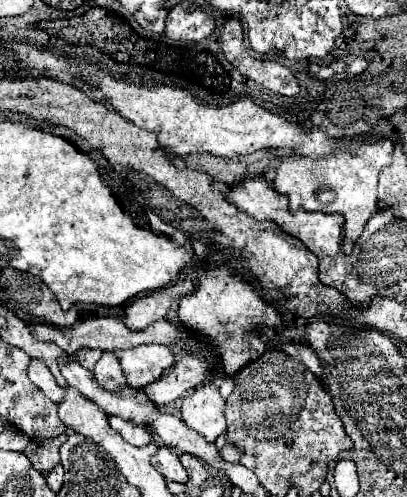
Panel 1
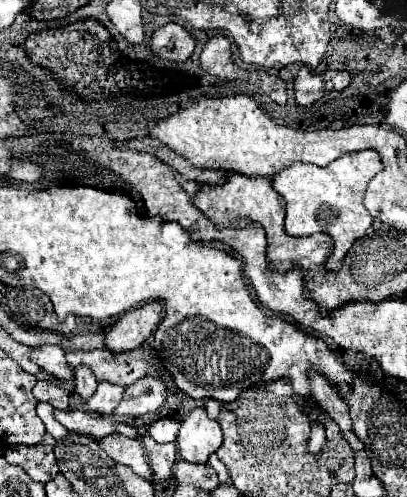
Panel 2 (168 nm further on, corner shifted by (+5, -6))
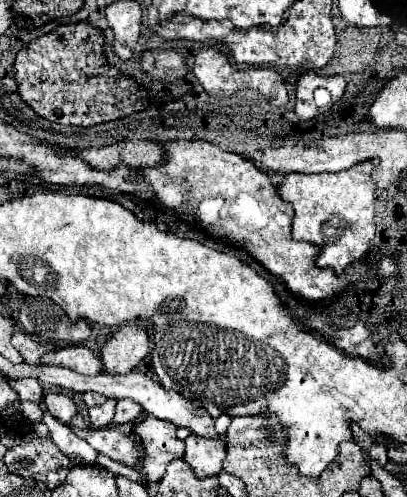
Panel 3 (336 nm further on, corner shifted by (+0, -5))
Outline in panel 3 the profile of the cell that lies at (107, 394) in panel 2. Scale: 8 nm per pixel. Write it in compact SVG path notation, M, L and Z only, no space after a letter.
M107 399L103 405L89 409L89 421L93 429L103 429L111 423L113 413L115 413L115 403L117 403L115 399Z

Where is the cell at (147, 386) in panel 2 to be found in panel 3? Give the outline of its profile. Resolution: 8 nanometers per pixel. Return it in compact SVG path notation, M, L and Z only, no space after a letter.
M123 399L123 401L117 401L117 407L115 407L115 417L113 417L113 423L115 425L123 425L123 423L131 423L133 419L137 419L139 415L143 413L143 409L135 403L135 401L129 401L129 399Z

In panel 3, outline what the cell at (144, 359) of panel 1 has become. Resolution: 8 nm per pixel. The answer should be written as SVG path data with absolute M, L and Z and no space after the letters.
M77 345L61 347L53 353L47 353L41 363L75 369L81 375L99 375L103 371L103 365L99 361L99 357L95 353L91 353L91 349Z

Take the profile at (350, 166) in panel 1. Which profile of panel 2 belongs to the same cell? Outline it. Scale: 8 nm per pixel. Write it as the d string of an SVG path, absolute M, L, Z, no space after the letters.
M358 150L354 154L344 154L342 158L330 162L326 168L298 162L272 178L274 190L286 200L284 226L290 236L326 232L334 238L336 248L332 252L332 258L326 260L328 270L338 270L354 240L362 238L370 228L372 216L364 206L364 192L370 178L374 178L378 170L382 170L380 154L376 150Z

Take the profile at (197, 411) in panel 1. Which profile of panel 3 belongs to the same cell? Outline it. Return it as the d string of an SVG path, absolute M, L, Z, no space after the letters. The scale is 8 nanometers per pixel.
M189 435L185 439L185 455L183 459L189 463L193 473L199 479L219 475L221 473L221 463L225 459L225 441L221 439L205 439L199 435Z

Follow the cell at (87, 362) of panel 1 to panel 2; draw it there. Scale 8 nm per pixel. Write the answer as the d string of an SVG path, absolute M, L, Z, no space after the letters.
M78 366L78 370L74 370L74 376L76 376L76 382L74 382L76 392L84 400L88 400L96 392L96 378L94 378L94 374L90 370L86 370L86 366Z

